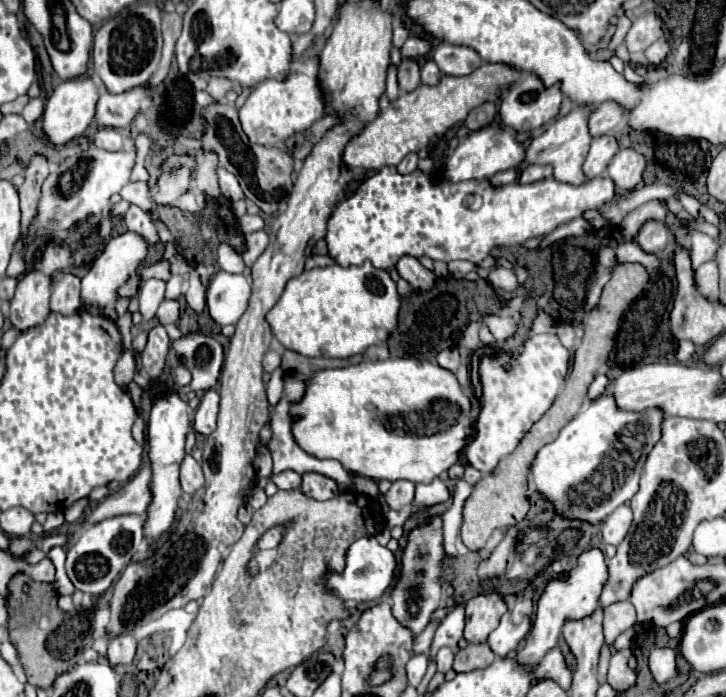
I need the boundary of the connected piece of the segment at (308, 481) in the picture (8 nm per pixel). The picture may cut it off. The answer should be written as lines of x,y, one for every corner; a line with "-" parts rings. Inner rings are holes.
309,472
301,476
301,492
313,500
329,500
333,496
337,496
337,482
329,480
327,476

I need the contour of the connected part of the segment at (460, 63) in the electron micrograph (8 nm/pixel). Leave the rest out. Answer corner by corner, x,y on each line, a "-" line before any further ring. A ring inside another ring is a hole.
441,42
435,46
433,60
439,66
441,74
447,74
447,76
467,76
483,64
483,60
473,48
447,44
447,42

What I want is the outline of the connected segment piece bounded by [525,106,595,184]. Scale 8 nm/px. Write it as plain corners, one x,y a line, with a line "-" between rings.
573,106
573,110
569,114
551,122
525,148
525,162
527,164
549,164
549,166
553,166
555,178
561,180
561,182
569,182
569,184
585,182
585,174
583,174
581,166
585,162
589,142
591,142
587,120
589,120
593,110
595,110
595,106

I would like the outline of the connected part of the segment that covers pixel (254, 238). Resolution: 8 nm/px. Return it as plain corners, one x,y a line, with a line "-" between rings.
261,230
261,232
253,232
253,234
245,234
245,242
247,242
247,250
241,252
245,266
251,266
267,248
269,244
269,236

